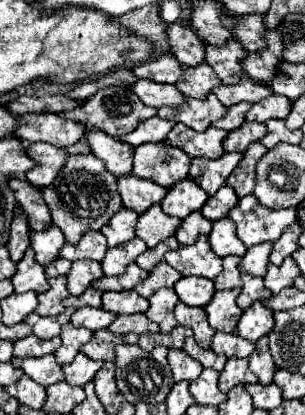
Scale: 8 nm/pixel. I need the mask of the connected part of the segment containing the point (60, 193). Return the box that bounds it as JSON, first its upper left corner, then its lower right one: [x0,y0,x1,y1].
[43,154,121,244]

